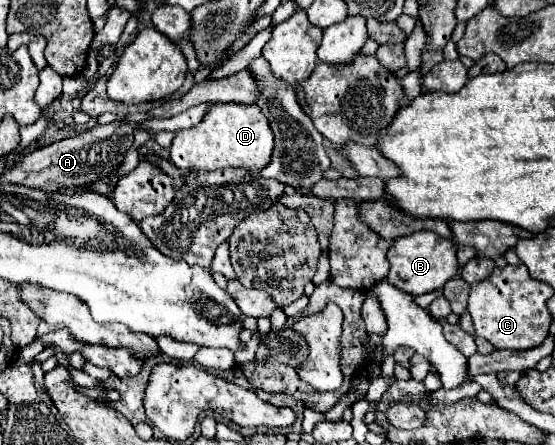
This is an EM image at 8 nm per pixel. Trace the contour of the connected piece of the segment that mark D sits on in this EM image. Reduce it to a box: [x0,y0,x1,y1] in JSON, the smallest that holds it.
[171,104,273,170]

